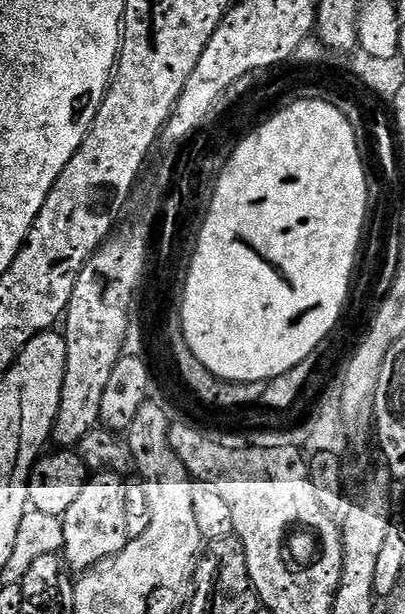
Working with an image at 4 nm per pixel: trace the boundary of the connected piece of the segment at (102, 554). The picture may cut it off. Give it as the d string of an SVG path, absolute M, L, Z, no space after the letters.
M101 472L98 474L101 475L98 476L97 482L90 481L79 500L75 500L75 504L63 515L63 525L65 527L63 558L65 554L66 559L64 558L64 561L66 563L69 561L70 564L68 563L68 565L70 567L78 566L78 571L81 572L123 552L131 541L131 533L129 534L129 490L125 486L112 486L109 483L110 475L108 473Z

